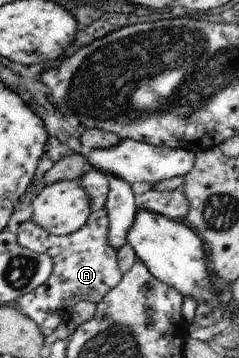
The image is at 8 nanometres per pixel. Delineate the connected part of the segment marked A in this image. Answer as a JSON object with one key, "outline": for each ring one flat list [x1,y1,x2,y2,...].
{"outline":[[106,209,92,212,87,224,68,236,56,236,42,229,34,221,26,221,18,227,18,245,48,255,54,263,50,278,34,291,22,297,16,307,22,315,30,317,40,328,53,331,62,323,71,321,75,305,80,301,100,303,123,279,118,265,117,251,108,241,111,219]]}

